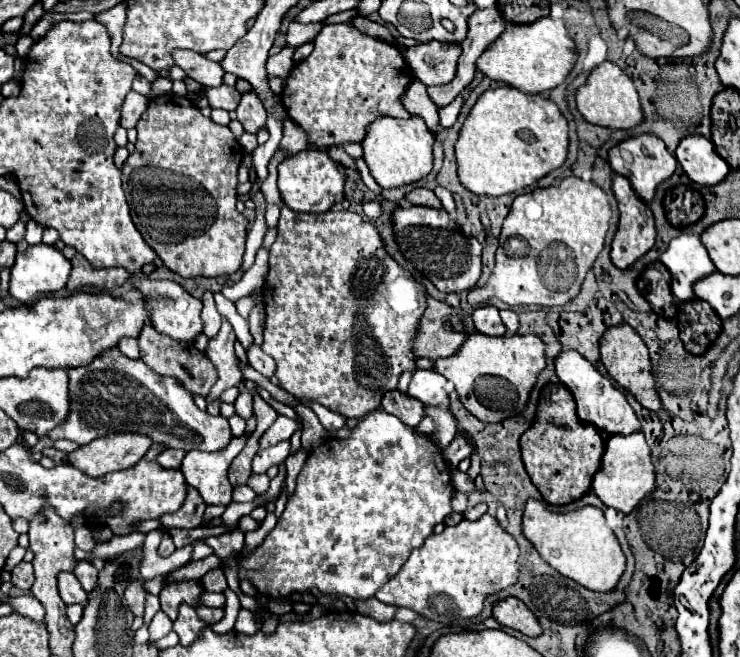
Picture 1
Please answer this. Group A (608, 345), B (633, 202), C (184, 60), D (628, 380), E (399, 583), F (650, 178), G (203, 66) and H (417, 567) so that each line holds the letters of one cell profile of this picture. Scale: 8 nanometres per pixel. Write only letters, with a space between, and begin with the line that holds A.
A D
B
C G
E H
F

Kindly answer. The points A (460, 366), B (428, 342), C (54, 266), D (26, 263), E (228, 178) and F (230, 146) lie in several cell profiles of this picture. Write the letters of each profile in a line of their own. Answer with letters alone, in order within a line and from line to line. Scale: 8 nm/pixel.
A
B
C D
E F

